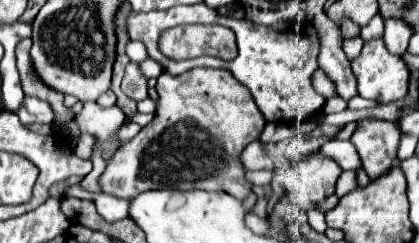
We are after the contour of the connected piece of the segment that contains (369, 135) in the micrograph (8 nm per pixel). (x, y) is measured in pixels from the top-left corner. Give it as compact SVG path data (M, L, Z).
M360 120L350 142L356 146L362 168L372 180L386 174L396 164L396 146L400 142L400 130L396 124L382 120Z

